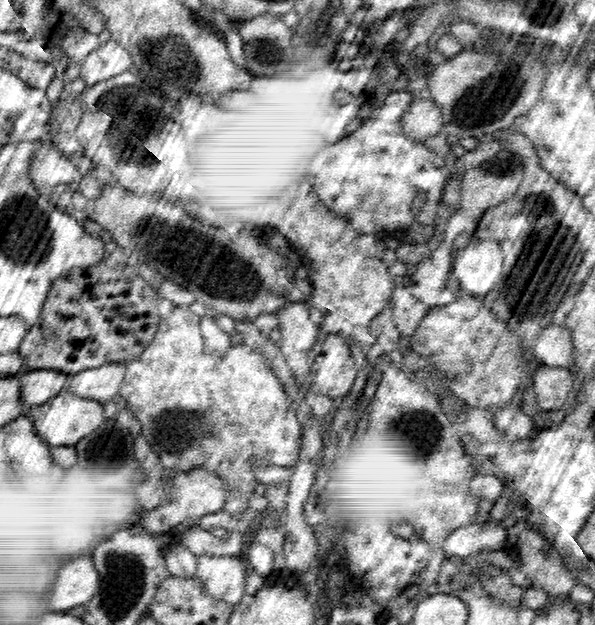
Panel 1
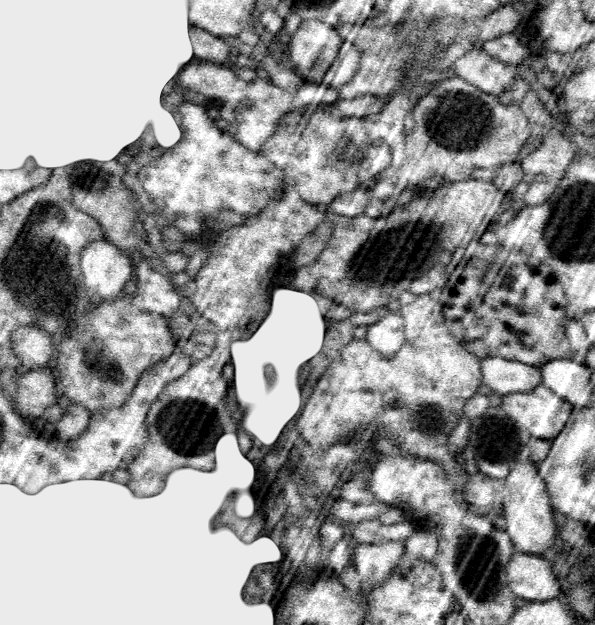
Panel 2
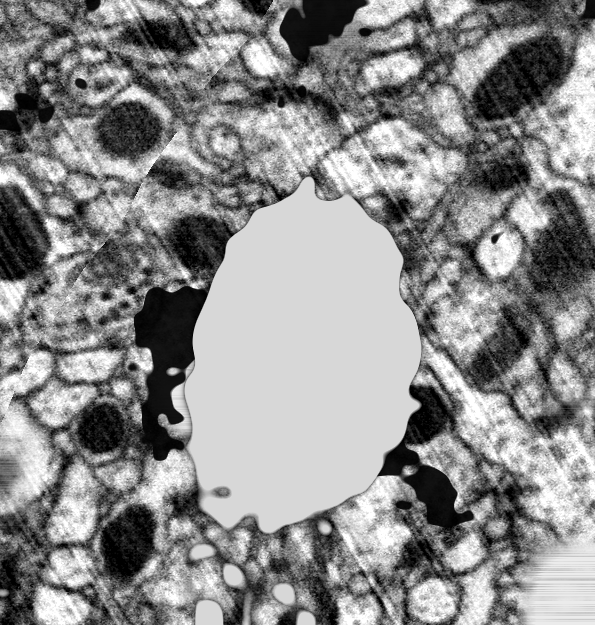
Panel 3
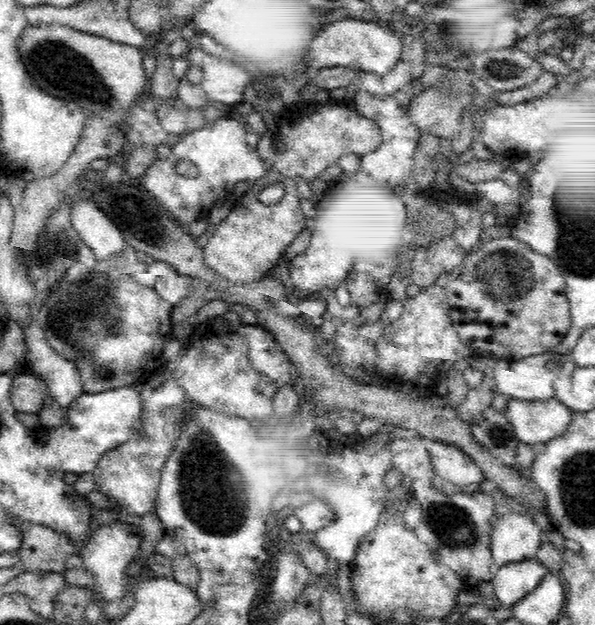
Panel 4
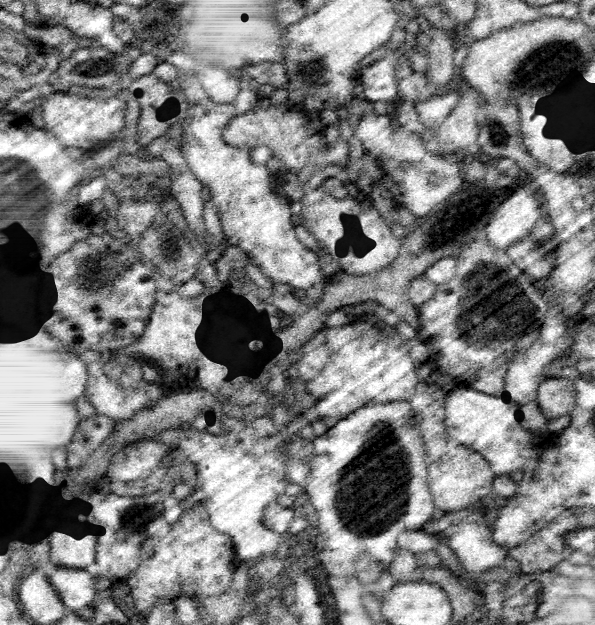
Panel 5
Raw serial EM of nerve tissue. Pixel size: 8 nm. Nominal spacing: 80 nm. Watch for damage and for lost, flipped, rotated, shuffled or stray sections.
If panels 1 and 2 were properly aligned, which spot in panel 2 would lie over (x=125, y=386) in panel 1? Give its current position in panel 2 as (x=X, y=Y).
(x=477, y=377)

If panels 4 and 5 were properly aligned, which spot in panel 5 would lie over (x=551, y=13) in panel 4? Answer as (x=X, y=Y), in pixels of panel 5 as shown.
(x=52, y=11)

